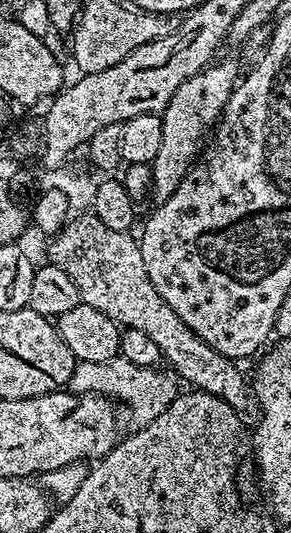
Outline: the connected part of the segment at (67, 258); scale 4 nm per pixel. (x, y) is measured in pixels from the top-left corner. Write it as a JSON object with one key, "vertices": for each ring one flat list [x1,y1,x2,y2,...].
{"vertices":[[93,215,74,217,53,234,49,260,68,271,68,277,80,291,82,303,96,307,119,326,144,331,144,335,160,347,165,364,183,382,186,380,190,384,187,386,222,397,239,417,250,423,257,422,260,416,258,399,247,374,245,377,231,358,222,357,220,351,204,343,204,339,200,339,200,335,196,335,196,331,187,327,184,319,164,303,160,291,156,291,156,287,152,287,152,279,148,279,141,244,132,238,130,233,104,227,104,223]]}

